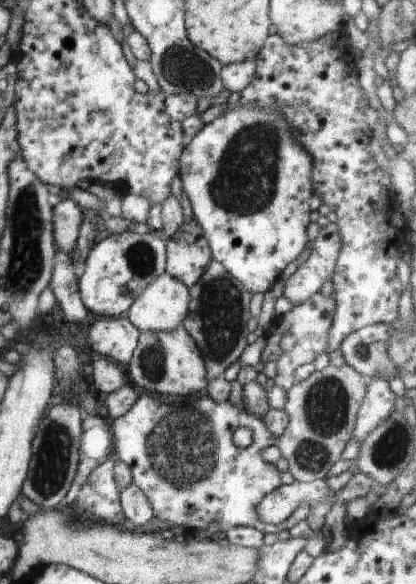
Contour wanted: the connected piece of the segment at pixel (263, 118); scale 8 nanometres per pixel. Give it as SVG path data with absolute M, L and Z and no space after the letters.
M237 104L236 107L232 107L232 110L226 110L222 116L218 116L216 120L205 124L202 130L191 138L189 142L186 143L182 154L180 154L180 160L178 160L178 174L182 181L182 188L184 192L188 195L190 199L190 204L192 207L192 212L194 213L194 218L198 224L200 224L204 238L208 241L212 258L234 277L246 290L249 290L252 294L258 294L258 292L268 292L270 286L272 286L279 275L286 270L286 266L290 262L296 261L302 251L308 246L308 224L310 224L310 198L314 195L312 192L312 158L310 154L306 152L300 146L300 143L294 138L294 130L292 126L288 124L288 120L284 118L284 113L281 110L274 110L270 106L261 106L256 108L256 106L249 107L248 105Z

